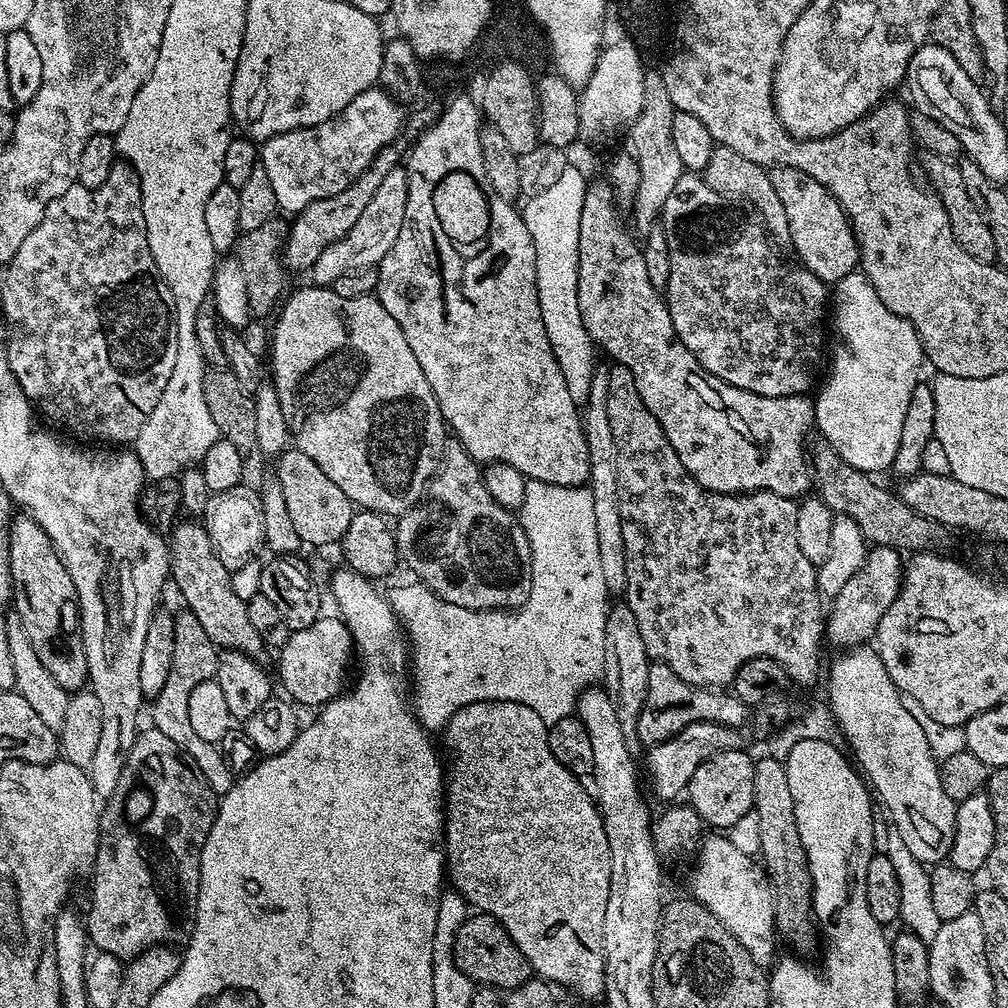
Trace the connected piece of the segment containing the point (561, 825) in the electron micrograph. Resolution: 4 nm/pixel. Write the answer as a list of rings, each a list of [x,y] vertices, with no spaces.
[[[479,700],[467,704],[448,719],[443,729],[444,744],[452,748],[452,765],[446,768],[446,791],[444,794],[444,855],[446,876],[451,887],[464,895],[473,909],[487,912],[508,931],[510,938],[528,959],[528,967],[539,979],[553,985],[565,984],[580,996],[604,996],[606,965],[604,963],[604,919],[606,918],[606,898],[610,898],[610,842],[606,838],[604,818],[600,814],[593,793],[583,788],[581,777],[575,776],[554,754],[548,745],[549,725],[545,724],[530,706],[509,700]]]

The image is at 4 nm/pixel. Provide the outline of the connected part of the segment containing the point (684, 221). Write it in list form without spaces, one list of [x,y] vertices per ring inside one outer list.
[[[684,174],[678,178],[669,198],[665,202],[662,213],[662,227],[666,234],[668,253],[670,254],[670,278],[666,289],[666,301],[673,319],[674,330],[678,338],[697,356],[698,362],[710,372],[730,386],[742,390],[753,391],[754,394],[766,396],[802,396],[812,391],[812,383],[816,380],[816,371],[820,368],[820,355],[825,355],[824,328],[826,332],[826,285],[824,281],[809,272],[803,266],[792,269],[778,253],[773,241],[766,235],[765,229],[747,211],[728,212],[734,207],[729,197],[718,194],[718,190],[710,190],[706,182],[696,174]]]

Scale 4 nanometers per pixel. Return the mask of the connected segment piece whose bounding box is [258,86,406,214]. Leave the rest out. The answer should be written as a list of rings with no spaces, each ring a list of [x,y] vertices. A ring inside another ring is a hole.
[[[373,86],[329,120],[263,141],[258,160],[270,177],[270,186],[274,186],[277,209],[295,214],[310,202],[318,202],[318,198],[330,198],[346,190],[368,169],[368,162],[400,136],[400,128],[402,132],[406,124],[406,112],[400,108],[401,101]]]

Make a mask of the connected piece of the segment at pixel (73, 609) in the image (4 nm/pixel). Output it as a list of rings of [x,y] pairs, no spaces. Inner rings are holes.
[[[27,514],[17,515],[12,522],[12,529],[10,530],[10,570],[12,571],[14,605],[16,604],[16,612],[20,615],[18,623],[24,629],[24,633],[30,638],[30,642],[34,646],[34,654],[38,654],[38,659],[42,661],[42,666],[46,666],[46,670],[50,670],[50,678],[54,678],[54,682],[58,682],[58,686],[62,686],[70,694],[81,691],[88,684],[88,663],[86,662],[84,642],[80,634],[80,605],[76,598],[76,587],[62,562],[62,558],[56,553],[55,546],[50,542],[46,530],[42,530],[42,526],[38,526],[38,522],[34,522],[32,517]]]

